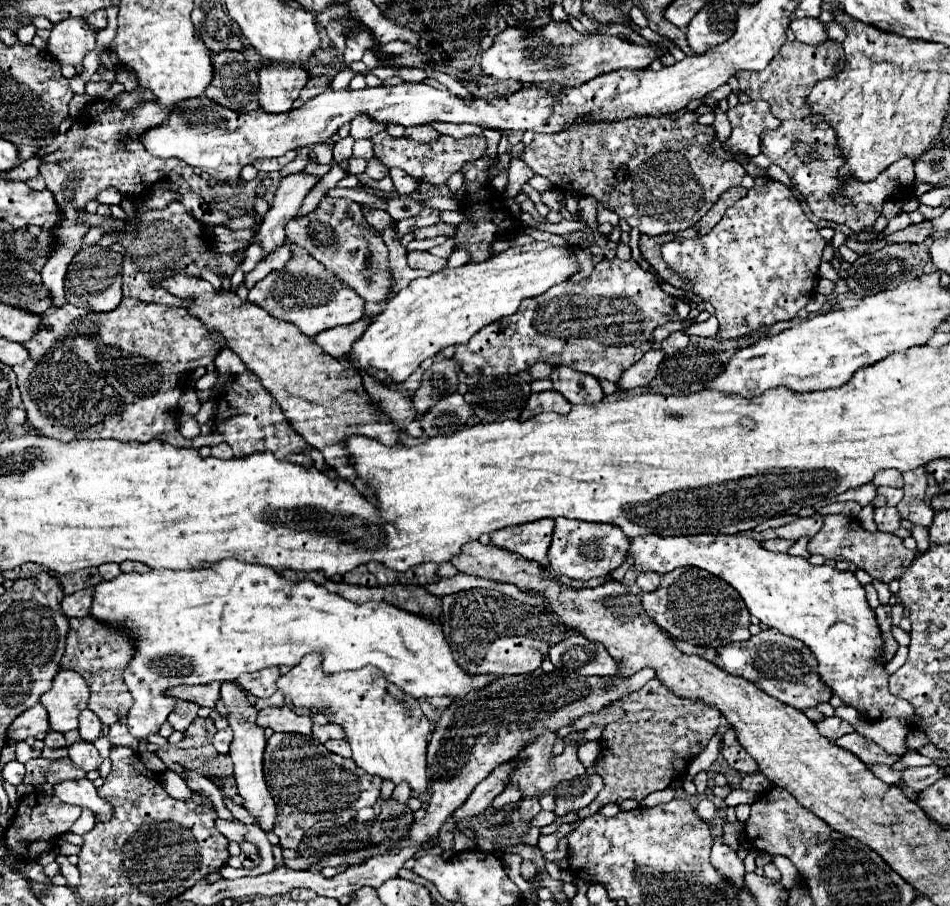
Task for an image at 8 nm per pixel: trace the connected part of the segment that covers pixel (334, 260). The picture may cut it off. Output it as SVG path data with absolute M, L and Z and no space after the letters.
M323 197L315 211L291 219L285 227L287 241L305 247L317 261L331 269L345 285L357 291L365 301L385 303L387 287L391 287L391 271L387 271L389 251L377 231L365 221L361 207L351 199Z

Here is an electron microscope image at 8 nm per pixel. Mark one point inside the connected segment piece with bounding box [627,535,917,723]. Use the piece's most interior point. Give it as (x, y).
(825, 608)

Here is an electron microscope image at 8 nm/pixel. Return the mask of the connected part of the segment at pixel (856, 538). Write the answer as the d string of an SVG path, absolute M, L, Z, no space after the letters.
M825 515L823 517L821 531L809 543L809 553L817 553L817 555L823 555L833 561L841 561L841 559L851 561L857 569L867 571L873 579L883 581L883 583L901 579L905 569L917 557L917 551L905 549L903 541L897 535L881 533L881 531L869 533L855 519L845 517L845 515Z

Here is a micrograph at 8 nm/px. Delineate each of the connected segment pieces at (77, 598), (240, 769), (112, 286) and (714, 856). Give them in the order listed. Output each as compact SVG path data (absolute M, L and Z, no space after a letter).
M91 587L83 589L83 591L75 591L71 595L65 595L65 599L61 603L61 611L65 617L87 617L91 601L93 601Z
M225 681L221 685L221 697L219 697L219 703L217 703L215 709L217 709L219 715L223 715L229 721L229 727L235 733L229 755L231 755L233 765L235 765L235 779L237 779L239 795L243 797L243 807L255 817L257 825L263 831L273 831L275 821L277 821L277 805L273 801L273 797L269 795L265 779L263 779L263 751L265 751L267 739L265 739L263 729L257 727L257 723L255 723L257 711L249 703L247 695L239 689L239 685L231 683L231 681Z
M85 245L71 261L65 277L65 295L67 301L75 307L85 307L93 311L113 311L121 299L121 265L123 265L123 255L117 251L111 251L111 247L101 247L101 245Z
M715 837L713 841L713 851L711 851L711 863L713 867L731 879L731 883L735 887L739 887L739 883L743 883L743 861L739 859L739 855L725 843L723 837Z

